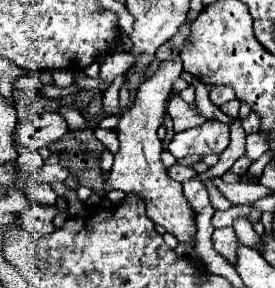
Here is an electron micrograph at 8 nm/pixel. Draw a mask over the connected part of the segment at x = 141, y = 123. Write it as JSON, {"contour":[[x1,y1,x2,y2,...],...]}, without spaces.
{"contour":[[187,17,187,21,181,23,181,29,177,29,177,33,167,41,171,45,171,59,159,61,159,67,153,75,149,75,135,99,133,105,123,111,119,115,119,125,117,125,117,135,119,135,119,151,115,153,115,163,111,169,111,177,109,177,109,185,111,189,121,189,123,193,139,193,145,201,147,207,147,215,157,223,163,225,169,233,173,233,181,243,187,243,191,239,195,239,195,217,193,217,193,209,187,203,183,191,181,191,181,183,169,179,167,169,161,163,161,141,157,137,157,129,165,119,167,113,167,101,173,89,173,83,181,77,183,73,183,65,181,65,181,49,185,45,189,45,189,33,191,33,191,25,193,19]]}

